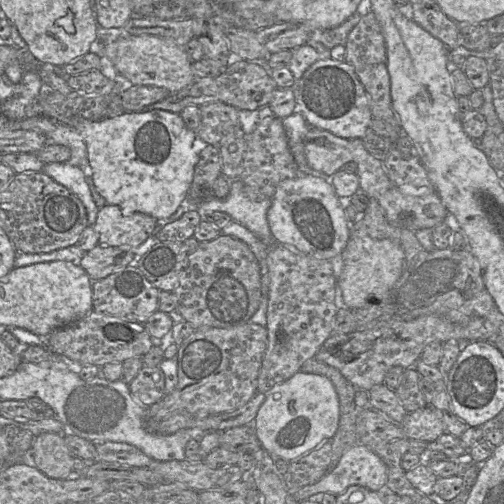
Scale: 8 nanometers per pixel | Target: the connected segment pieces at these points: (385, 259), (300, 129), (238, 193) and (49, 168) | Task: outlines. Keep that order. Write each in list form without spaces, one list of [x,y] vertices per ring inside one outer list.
[[[351,236],[341,255],[343,268],[338,278],[338,286],[345,304],[350,307],[362,307],[380,302],[401,276],[405,260],[404,250],[399,241],[366,236]]]
[[[295,111],[282,119],[282,123],[287,134],[289,147],[300,171],[306,174],[320,175],[330,180],[330,176],[316,172],[307,162],[303,141],[310,126],[303,115],[300,112]]]
[[[238,177],[231,180],[226,198],[209,198],[201,201],[195,209],[201,216],[215,211],[225,212],[231,220],[242,224],[263,243],[271,246],[274,238],[267,218],[271,202],[269,198],[263,198],[260,201],[250,200],[244,192],[242,180]]]
[[[68,162],[46,164],[41,170],[74,193],[86,209],[88,225],[94,227],[99,208],[91,195],[83,170]]]

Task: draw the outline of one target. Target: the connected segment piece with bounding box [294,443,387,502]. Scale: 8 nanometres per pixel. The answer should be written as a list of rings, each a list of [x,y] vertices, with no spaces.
[[[361,443],[350,447],[338,464],[318,482],[303,487],[294,497],[298,502],[308,500],[317,493],[332,493],[336,496],[350,486],[358,485],[371,491],[384,491],[387,468],[383,460]]]

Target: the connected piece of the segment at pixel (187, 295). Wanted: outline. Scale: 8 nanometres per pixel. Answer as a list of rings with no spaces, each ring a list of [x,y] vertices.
[[[220,234],[211,241],[200,243],[197,249],[187,256],[174,294],[177,298],[175,313],[189,322],[194,329],[230,328],[244,324],[251,320],[260,305],[262,294],[259,263],[247,244],[232,236]]]

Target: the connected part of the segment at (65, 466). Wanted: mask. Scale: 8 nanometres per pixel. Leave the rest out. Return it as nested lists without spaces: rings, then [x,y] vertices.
[[[44,432],[33,438],[31,449],[35,467],[53,479],[67,479],[74,464],[74,457],[65,444],[64,436]]]

